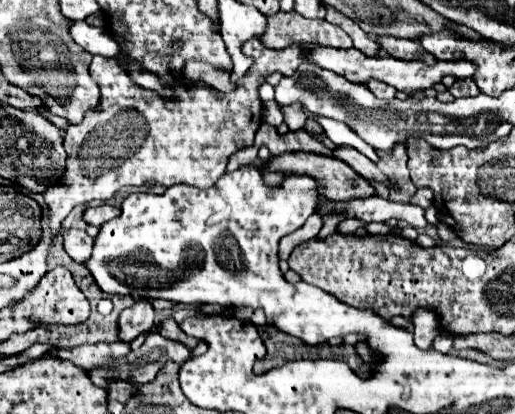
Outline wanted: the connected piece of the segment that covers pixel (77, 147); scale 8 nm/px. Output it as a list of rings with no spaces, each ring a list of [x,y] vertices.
[[[252,37],[250,41],[246,41],[242,45],[242,53],[252,57],[254,65],[244,75],[244,81],[240,81],[240,87],[236,87],[234,91],[228,91],[228,93],[206,85],[202,79],[188,79],[180,71],[160,71],[160,69],[152,71],[158,75],[160,81],[172,85],[176,99],[160,99],[154,91],[148,91],[148,89],[142,89],[140,85],[136,85],[130,79],[130,75],[126,73],[126,69],[118,57],[112,57],[114,59],[114,65],[112,65],[112,59],[108,61],[106,57],[94,55],[89,66],[89,73],[90,77],[98,83],[102,99],[96,109],[92,109],[84,115],[82,123],[70,125],[66,129],[64,149],[66,149],[68,157],[66,157],[66,167],[64,167],[62,179],[56,185],[50,185],[44,193],[44,199],[50,207],[52,233],[58,235],[62,219],[76,205],[106,203],[116,191],[120,191],[122,187],[128,187],[128,185],[144,185],[146,181],[156,181],[156,183],[162,183],[164,187],[172,187],[172,185],[180,185],[180,183],[186,183],[186,185],[192,185],[198,189],[212,187],[216,183],[218,175],[222,175],[226,171],[228,157],[240,147],[250,147],[258,127],[262,125],[262,101],[258,95],[260,85],[266,81],[268,75],[272,75],[276,71],[280,71],[282,75],[292,75],[302,61],[312,61],[324,69],[332,69],[332,71],[344,75],[352,83],[366,83],[370,79],[376,79],[376,81],[384,81],[404,93],[428,89],[434,83],[442,81],[444,75],[454,75],[456,79],[466,79],[466,77],[474,77],[472,73],[476,71],[474,69],[476,65],[470,61],[436,61],[436,65],[428,65],[428,63],[420,63],[420,61],[394,59],[390,55],[370,57],[354,47],[352,49],[334,49],[334,47],[324,47],[324,45],[312,43],[312,45],[290,45],[286,49],[270,49],[262,43],[260,37]]]

